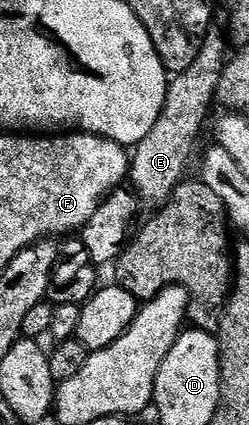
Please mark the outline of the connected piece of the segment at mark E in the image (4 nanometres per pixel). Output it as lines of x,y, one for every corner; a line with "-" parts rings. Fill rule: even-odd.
212,29
204,37
204,45
200,53
196,53
196,61
184,69
184,73
173,76
169,80
164,97
164,109
160,117
156,117
156,125
148,132
144,141
135,143
130,156
129,184
138,197
139,204
153,213
166,204
172,193
187,178
186,166
194,155
194,146
206,127
206,118
210,115
210,106
215,106
218,97
220,77
228,62
226,55
226,39

